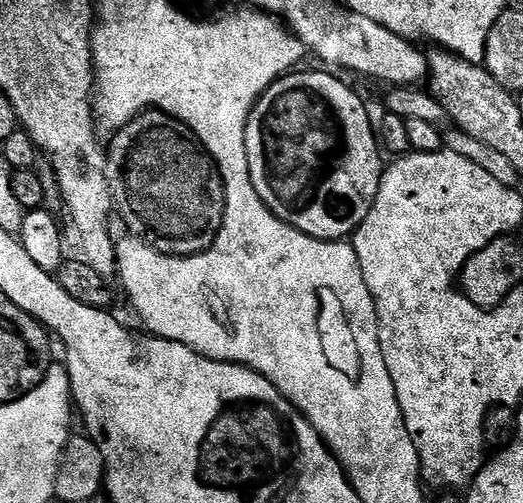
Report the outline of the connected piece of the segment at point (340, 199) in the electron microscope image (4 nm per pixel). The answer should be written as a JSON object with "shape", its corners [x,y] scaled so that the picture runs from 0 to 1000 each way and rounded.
{"shape":[[[556,141],[543,153],[533,153],[501,183],[501,195],[486,209],[478,235],[470,247],[470,298],[474,300],[474,332],[478,354],[486,376],[505,396],[505,404],[520,421],[554,445],[560,455],[574,457],[581,467],[602,471],[614,479],[650,479],[667,473],[685,455],[706,416],[719,396],[721,376],[727,372],[728,352],[734,338],[734,306],[723,292],[719,260],[704,245],[704,225],[698,219],[698,205],[690,191],[677,187],[658,163],[637,143],[631,145],[570,145],[577,141]]]}

